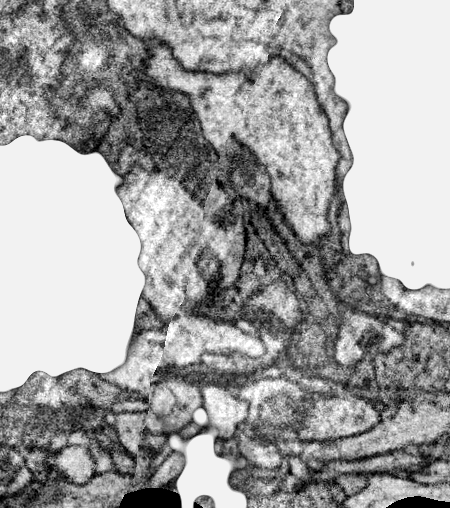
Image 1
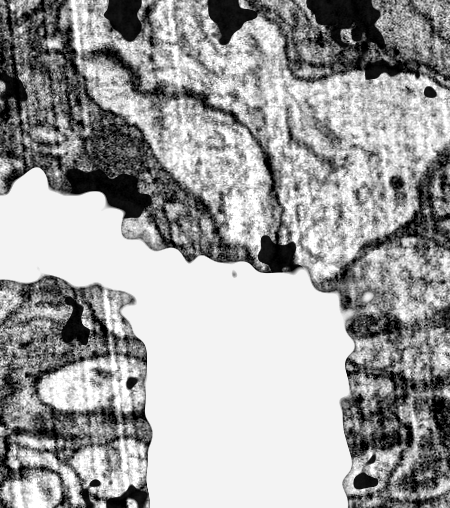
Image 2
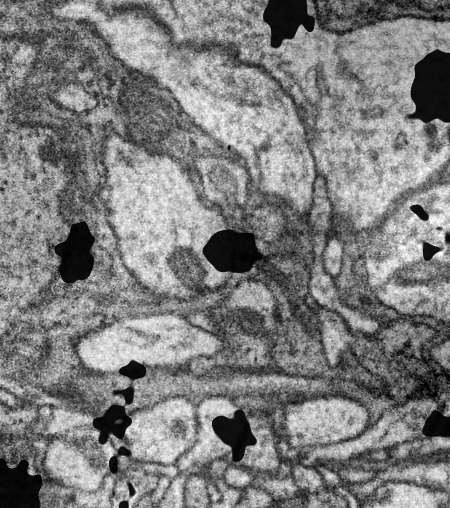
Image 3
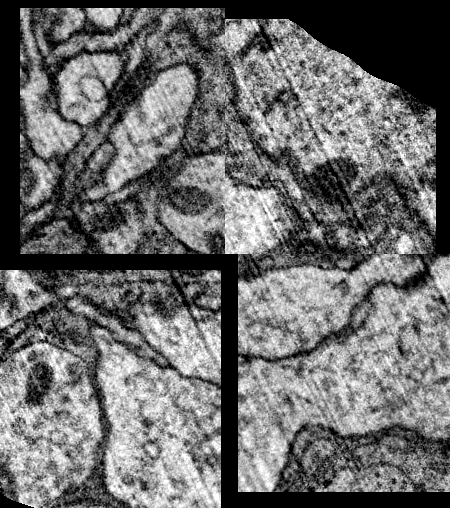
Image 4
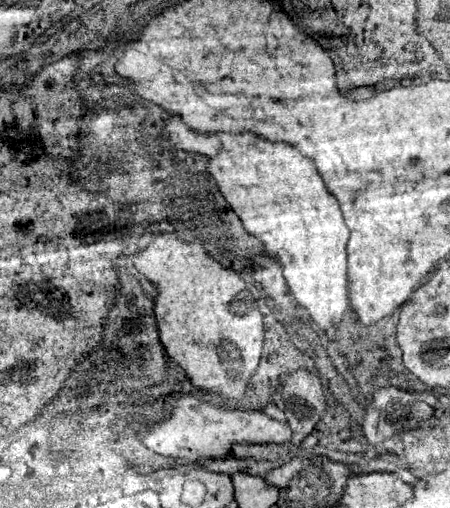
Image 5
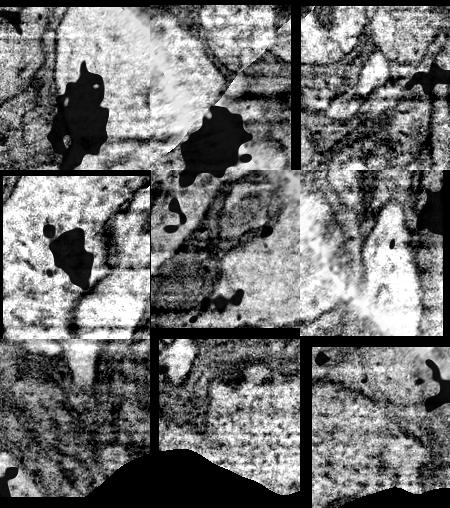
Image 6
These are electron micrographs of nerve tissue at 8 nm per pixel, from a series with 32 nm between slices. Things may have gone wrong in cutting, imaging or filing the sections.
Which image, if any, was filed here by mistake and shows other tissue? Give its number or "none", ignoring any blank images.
none

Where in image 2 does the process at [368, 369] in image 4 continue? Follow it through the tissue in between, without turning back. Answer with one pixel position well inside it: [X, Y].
[348, 152]

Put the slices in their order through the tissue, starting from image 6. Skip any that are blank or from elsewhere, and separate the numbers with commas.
6, 3, 2, 4, 1, 5

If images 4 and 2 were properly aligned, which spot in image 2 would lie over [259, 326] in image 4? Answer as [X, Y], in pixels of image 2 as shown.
[236, 170]

